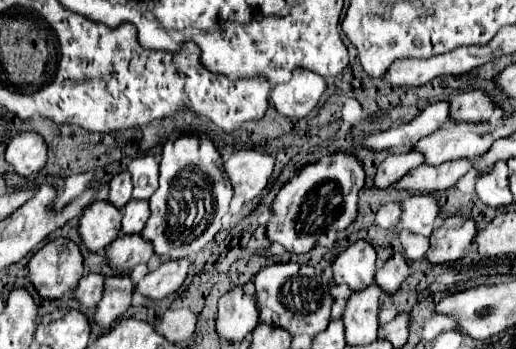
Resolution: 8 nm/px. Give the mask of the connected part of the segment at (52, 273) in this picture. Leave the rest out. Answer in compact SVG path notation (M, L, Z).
M58 238L44 244L28 262L30 282L46 300L56 300L64 292L76 290L82 274L84 266L80 248L68 240L64 242L62 252L58 252Z

